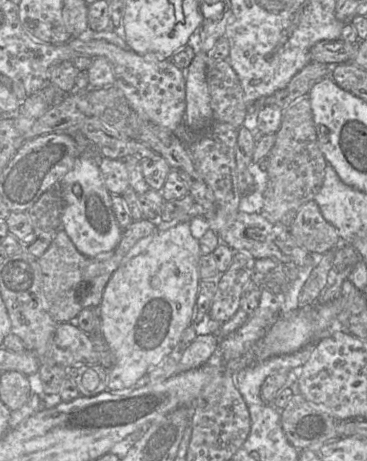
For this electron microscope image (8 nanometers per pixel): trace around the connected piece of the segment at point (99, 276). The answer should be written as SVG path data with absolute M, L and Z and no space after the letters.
M141 219L133 221L123 230L121 240L110 256L89 258L81 254L63 229L55 237L44 254L38 258L43 274L43 289L48 302L48 311L57 323L77 318L83 309L100 306L104 289L112 274L119 268L129 250L142 238L158 231L155 223Z

